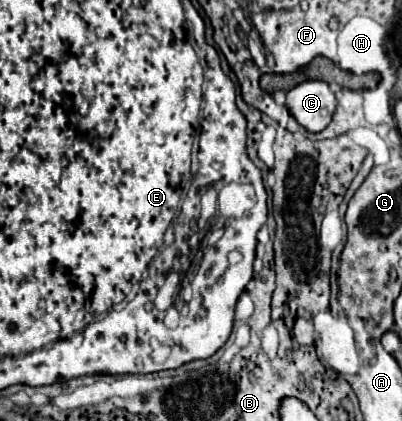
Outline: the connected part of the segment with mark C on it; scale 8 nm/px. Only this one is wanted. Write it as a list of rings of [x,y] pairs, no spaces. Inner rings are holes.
[[[304,81],[286,93],[290,115],[312,133],[328,127],[336,109],[336,97],[324,81]]]

